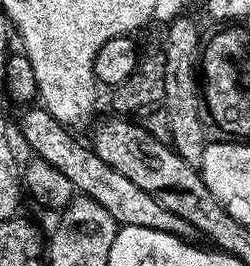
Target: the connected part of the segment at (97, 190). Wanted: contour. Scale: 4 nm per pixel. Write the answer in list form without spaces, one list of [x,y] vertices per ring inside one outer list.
[[[23,108],[21,110],[23,111],[22,118],[18,121],[27,147],[31,149],[34,157],[40,157],[48,163],[52,163],[52,167],[56,167],[56,171],[60,171],[60,175],[64,175],[64,179],[71,181],[81,196],[90,197],[96,203],[100,203],[100,207],[104,207],[104,211],[108,211],[108,215],[112,215],[112,219],[118,222],[119,226],[148,227],[156,231],[171,233],[183,239],[195,236],[196,231],[192,227],[192,223],[188,223],[188,219],[180,219],[180,215],[176,215],[172,211],[168,211],[168,207],[156,203],[156,199],[152,195],[148,195],[148,191],[140,191],[140,187],[136,187],[136,183],[132,183],[132,179],[128,179],[125,175],[120,175],[120,171],[108,167],[108,163],[104,163],[104,159],[100,159],[100,155],[96,155],[89,144],[81,145],[70,134],[73,132],[58,122],[47,109],[34,108]]]

